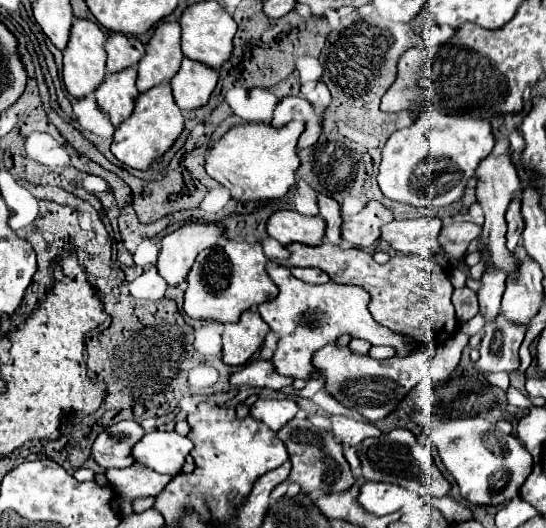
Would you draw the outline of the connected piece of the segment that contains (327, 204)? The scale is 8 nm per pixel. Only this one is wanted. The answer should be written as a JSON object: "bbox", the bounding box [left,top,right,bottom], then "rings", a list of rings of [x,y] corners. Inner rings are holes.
{"bbox":[317,193,341,245],"rings":[[[317,193],[317,205],[319,205],[319,215],[325,219],[327,223],[327,239],[335,245],[339,245],[341,241],[341,215],[339,215],[339,203],[327,195]]]}

